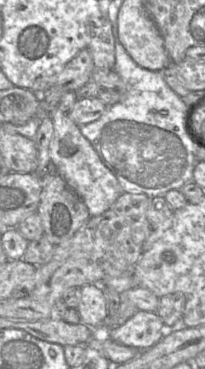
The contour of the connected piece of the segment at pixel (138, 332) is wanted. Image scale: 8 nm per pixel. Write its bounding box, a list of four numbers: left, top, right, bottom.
[103,310,166,351]

